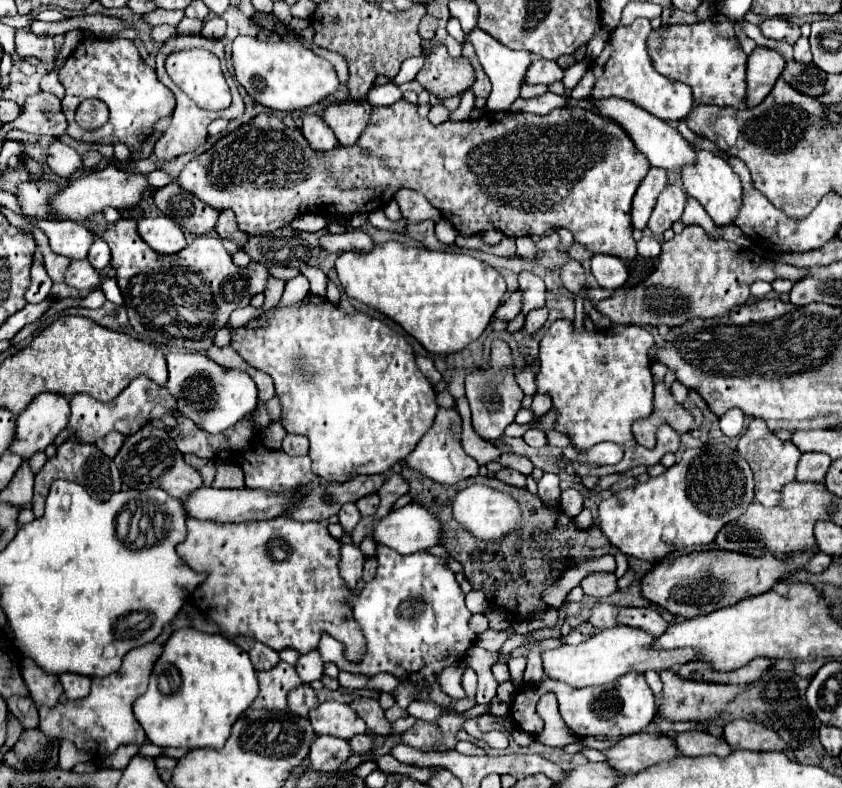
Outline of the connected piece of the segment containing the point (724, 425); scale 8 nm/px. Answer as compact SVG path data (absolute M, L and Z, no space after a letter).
M727 410L723 414L723 418L719 418L719 426L721 426L721 432L725 436L739 436L741 430L743 430L743 412L739 410Z

